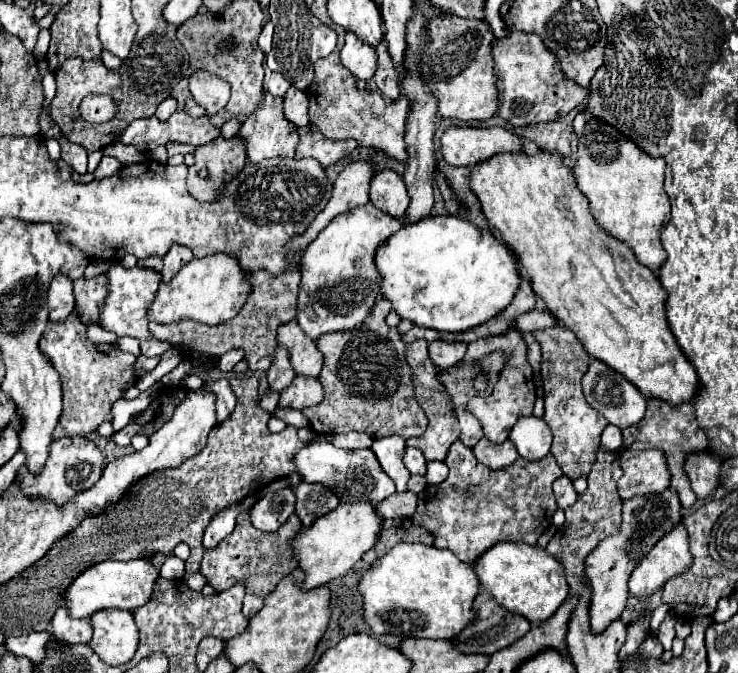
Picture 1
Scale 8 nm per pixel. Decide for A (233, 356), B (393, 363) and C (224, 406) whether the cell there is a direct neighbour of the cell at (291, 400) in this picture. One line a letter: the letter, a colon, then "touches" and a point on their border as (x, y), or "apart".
A: apart
B: touches (323, 396)
C: apart

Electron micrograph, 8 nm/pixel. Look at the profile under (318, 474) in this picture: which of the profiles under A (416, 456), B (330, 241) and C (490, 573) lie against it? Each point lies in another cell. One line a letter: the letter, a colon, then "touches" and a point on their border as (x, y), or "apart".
A: apart
B: apart
C: apart

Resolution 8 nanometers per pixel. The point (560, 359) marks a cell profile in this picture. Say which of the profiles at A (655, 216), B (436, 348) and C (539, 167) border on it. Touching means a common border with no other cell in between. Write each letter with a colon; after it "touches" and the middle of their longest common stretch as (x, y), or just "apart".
A: apart
B: apart
C: touches (575, 337)

